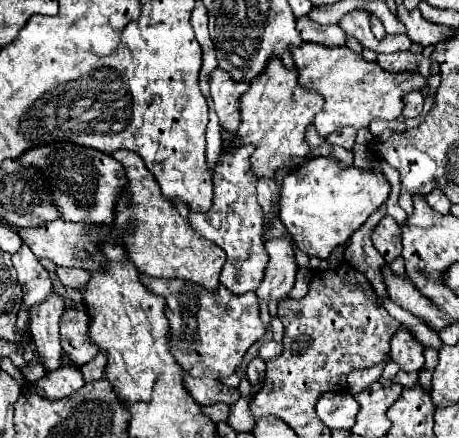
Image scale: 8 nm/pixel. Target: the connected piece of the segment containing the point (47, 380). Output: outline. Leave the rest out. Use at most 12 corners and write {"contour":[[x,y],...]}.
{"contour":[[60,366],[34,382],[48,400],[76,394],[84,386],[76,366]]}

